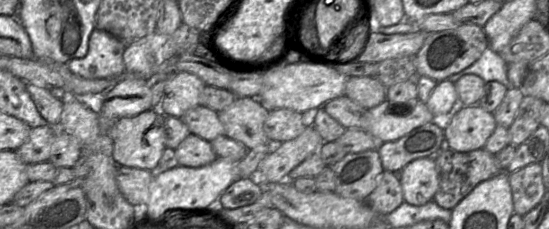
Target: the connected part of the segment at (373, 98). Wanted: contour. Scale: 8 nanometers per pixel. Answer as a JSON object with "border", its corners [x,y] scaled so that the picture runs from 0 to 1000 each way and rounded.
{"border":[[[634,336],[628,415],[667,480],[703,437],[705,384],[685,336]]]}

